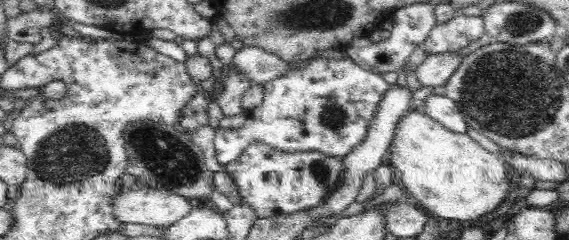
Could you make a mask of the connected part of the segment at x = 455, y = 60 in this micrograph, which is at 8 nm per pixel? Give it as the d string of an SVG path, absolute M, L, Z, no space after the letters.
M454 52L428 54L424 61L415 68L418 81L423 86L437 87L446 85L450 75L461 63L462 56Z

